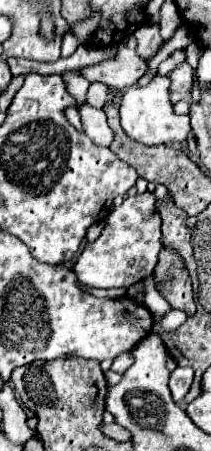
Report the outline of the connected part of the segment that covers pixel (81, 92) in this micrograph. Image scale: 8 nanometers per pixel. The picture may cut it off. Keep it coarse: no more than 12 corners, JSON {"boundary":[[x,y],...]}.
{"boundary":[[65,72],[67,90],[85,102],[89,82],[79,72]]}

